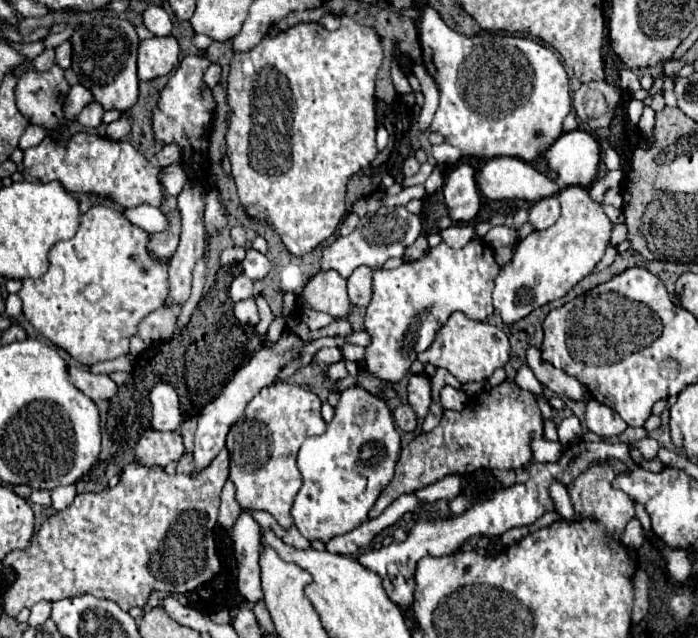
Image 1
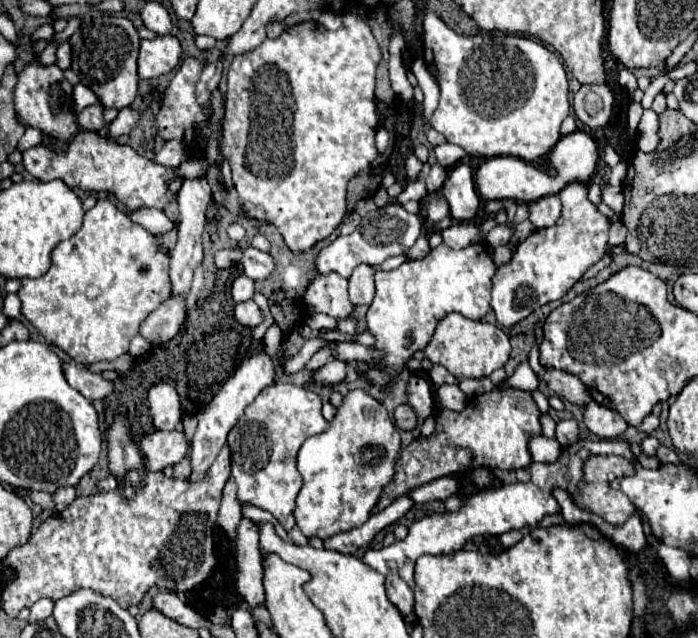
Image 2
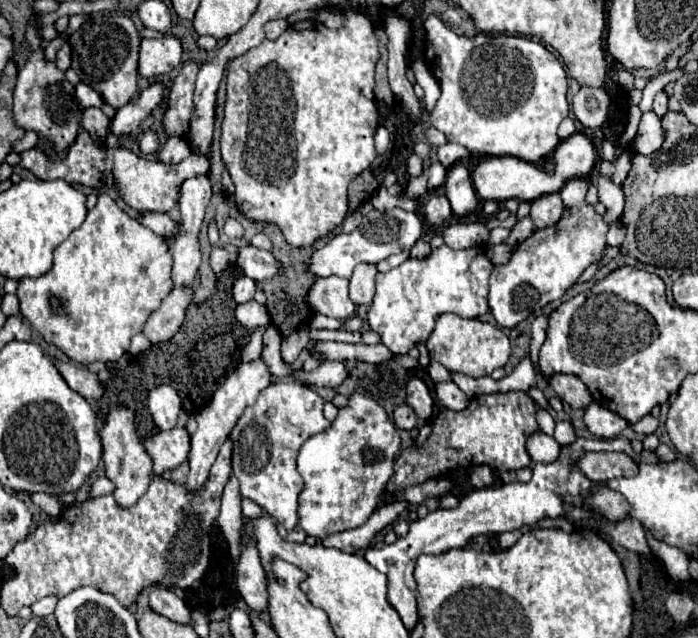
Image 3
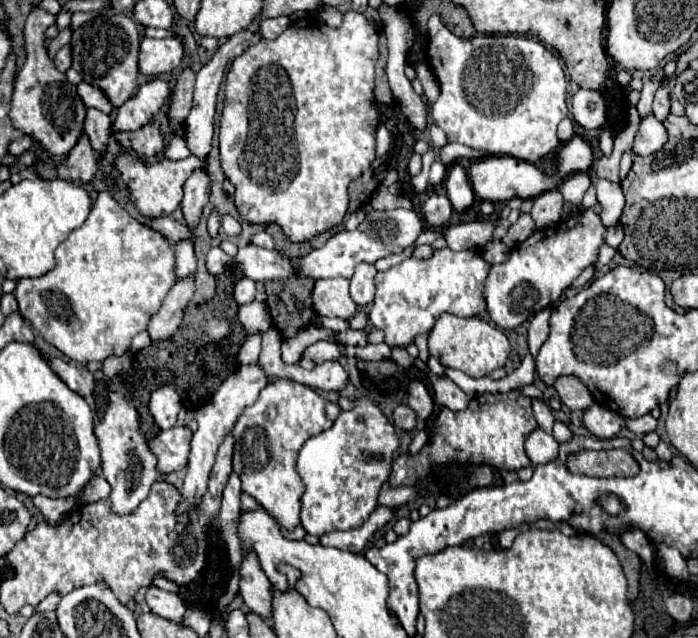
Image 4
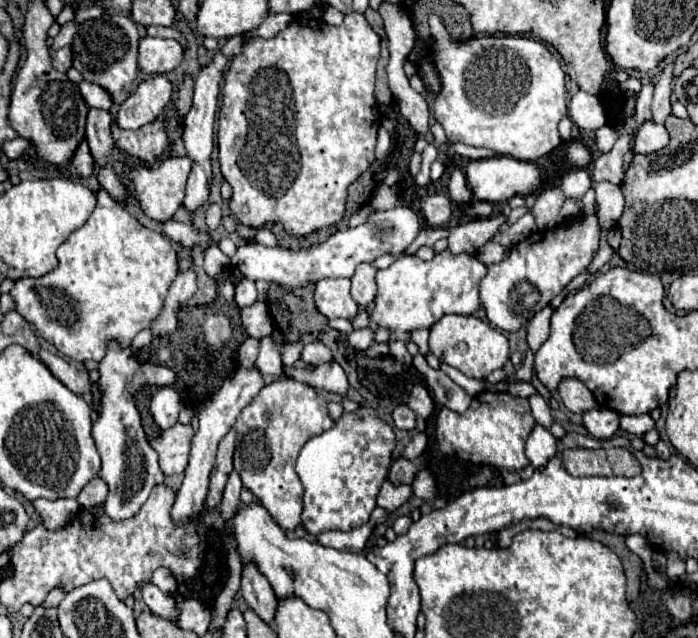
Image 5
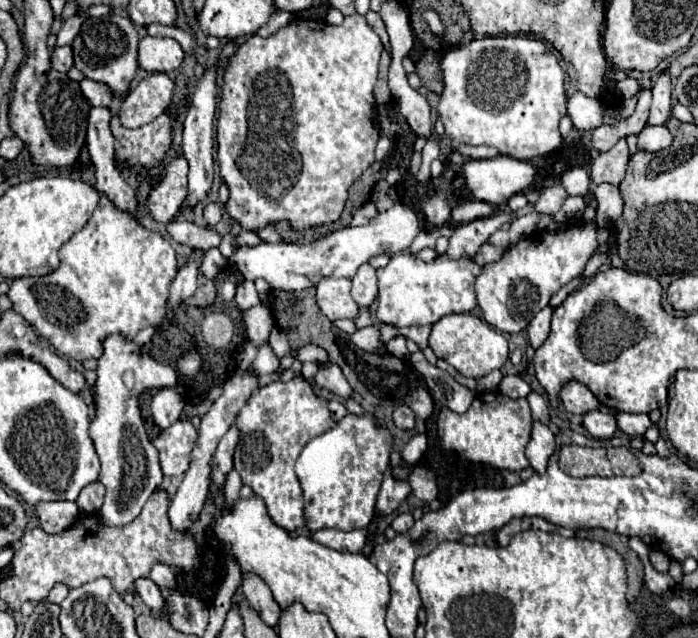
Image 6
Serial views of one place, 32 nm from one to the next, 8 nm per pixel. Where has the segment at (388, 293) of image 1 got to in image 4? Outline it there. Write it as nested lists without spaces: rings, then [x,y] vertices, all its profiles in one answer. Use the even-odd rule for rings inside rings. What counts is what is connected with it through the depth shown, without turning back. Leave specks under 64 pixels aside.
[[[442,248],[434,250],[434,256],[430,260],[418,260],[410,256],[390,270],[376,274],[376,298],[368,318],[374,328],[382,328],[386,332],[388,346],[398,344],[406,348],[416,334],[430,332],[434,322],[444,312],[460,316],[476,316],[482,312],[482,284],[488,276],[488,270],[490,266],[482,260],[480,252],[452,252],[450,248]]]

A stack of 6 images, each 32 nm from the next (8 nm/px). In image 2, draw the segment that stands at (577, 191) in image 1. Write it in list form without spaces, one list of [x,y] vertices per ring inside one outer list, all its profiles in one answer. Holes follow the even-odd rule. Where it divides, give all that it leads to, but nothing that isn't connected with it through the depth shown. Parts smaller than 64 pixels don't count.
[[[584,182],[566,184],[558,192],[562,200],[562,216],[558,222],[550,228],[534,230],[534,234],[514,250],[512,260],[496,268],[490,306],[502,326],[510,328],[544,304],[560,300],[582,278],[582,274],[606,254],[610,220],[596,210],[596,206],[586,198],[586,192],[588,184]]]

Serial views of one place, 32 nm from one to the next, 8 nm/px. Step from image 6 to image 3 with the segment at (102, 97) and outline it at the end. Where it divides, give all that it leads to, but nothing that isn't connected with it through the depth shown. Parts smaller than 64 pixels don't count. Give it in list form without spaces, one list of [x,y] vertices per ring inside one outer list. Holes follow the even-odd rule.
[[[80,82],[80,84],[76,86],[76,98],[78,98],[78,102],[80,102],[82,108],[96,106],[96,108],[100,108],[108,118],[112,118],[114,112],[116,112],[112,106],[108,106],[108,102],[104,102],[104,98],[100,98],[100,94],[96,94],[96,90],[92,90],[92,88],[90,88],[88,84],[84,84],[84,82]]]

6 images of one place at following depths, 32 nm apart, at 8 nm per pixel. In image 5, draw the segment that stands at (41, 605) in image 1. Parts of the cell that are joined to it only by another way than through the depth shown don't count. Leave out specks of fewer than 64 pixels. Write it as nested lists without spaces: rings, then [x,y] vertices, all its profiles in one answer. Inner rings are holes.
[[[54,588],[54,590],[50,590],[50,594],[48,594],[48,596],[46,596],[46,600],[42,602],[42,606],[44,606],[44,608],[58,606],[58,604],[64,600],[64,596],[66,596],[66,592],[64,592],[62,588]]]

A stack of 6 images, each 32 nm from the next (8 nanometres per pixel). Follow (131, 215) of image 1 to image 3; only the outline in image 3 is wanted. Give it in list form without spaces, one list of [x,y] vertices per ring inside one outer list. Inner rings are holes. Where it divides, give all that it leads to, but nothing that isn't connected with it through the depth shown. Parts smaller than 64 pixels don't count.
[[[146,212],[146,214],[142,214],[140,224],[144,224],[146,228],[150,228],[152,232],[156,232],[156,234],[160,234],[164,238],[176,240],[176,234],[180,234],[180,224],[176,224],[174,220],[170,220],[168,214]]]

